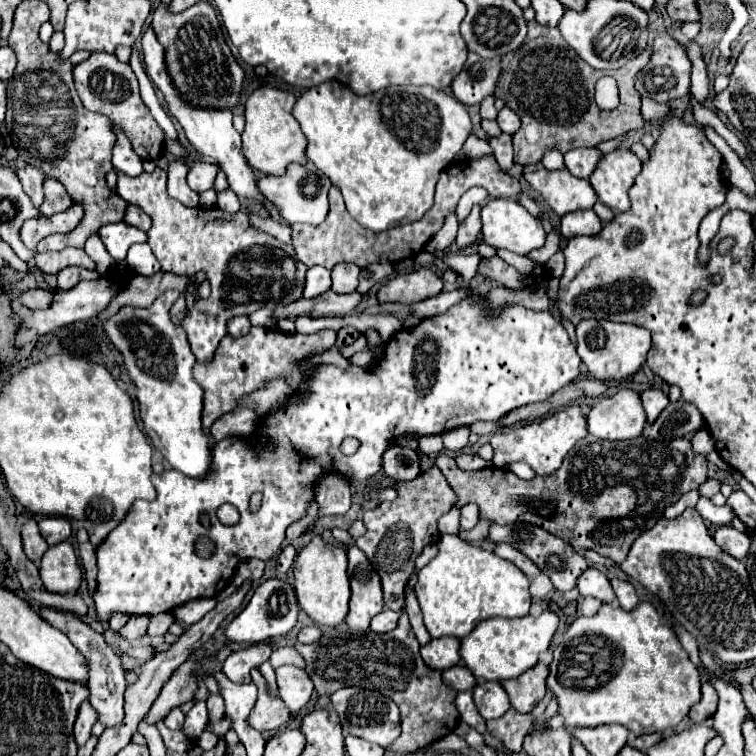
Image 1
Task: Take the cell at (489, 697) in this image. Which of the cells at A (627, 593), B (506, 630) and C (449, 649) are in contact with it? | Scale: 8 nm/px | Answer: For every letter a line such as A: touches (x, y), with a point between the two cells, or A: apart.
A: apart
B: touches (489, 680)
C: apart

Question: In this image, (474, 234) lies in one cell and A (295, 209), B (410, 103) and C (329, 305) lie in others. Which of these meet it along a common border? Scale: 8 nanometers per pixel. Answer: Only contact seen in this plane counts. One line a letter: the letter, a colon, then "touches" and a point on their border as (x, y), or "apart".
A: apart
B: apart
C: apart

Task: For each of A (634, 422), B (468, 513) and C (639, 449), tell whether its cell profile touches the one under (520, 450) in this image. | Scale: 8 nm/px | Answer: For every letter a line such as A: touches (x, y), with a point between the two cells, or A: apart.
A: touches (586, 424)
B: apart
C: touches (562, 459)

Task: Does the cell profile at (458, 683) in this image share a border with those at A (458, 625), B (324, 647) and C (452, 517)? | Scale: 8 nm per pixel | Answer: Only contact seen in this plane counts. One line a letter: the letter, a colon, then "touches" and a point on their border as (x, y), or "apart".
A: apart
B: touches (447, 684)
C: apart

